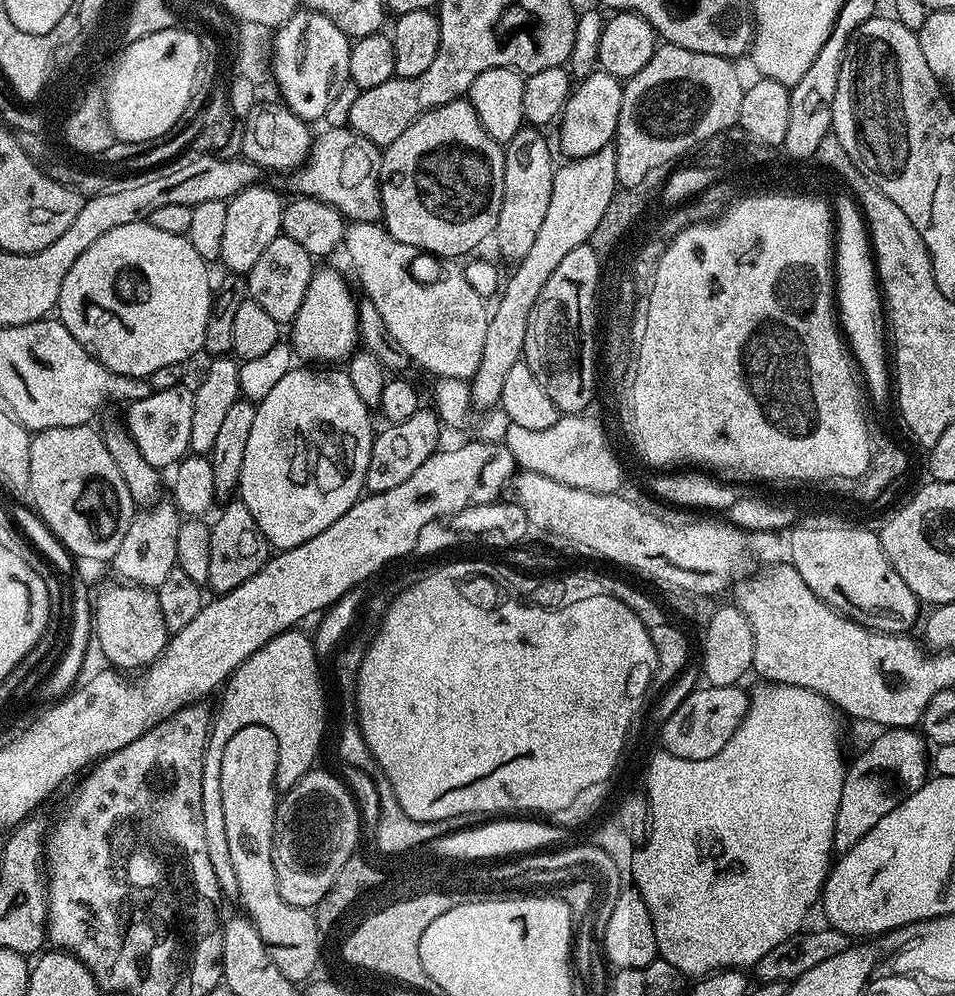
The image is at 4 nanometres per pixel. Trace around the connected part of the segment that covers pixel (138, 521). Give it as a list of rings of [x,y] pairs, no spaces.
[[[164,498],[159,502],[151,505],[147,510],[137,511],[136,516],[130,522],[130,530],[126,530],[126,538],[122,538],[122,546],[118,546],[118,550],[110,561],[110,567],[117,572],[121,581],[130,584],[139,584],[142,588],[155,590],[166,578],[166,574],[170,574],[170,570],[176,567],[176,555],[178,554],[178,530],[182,523],[181,513],[171,499]]]

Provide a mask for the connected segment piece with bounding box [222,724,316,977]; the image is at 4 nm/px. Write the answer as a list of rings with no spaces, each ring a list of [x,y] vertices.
[[[242,726],[242,730],[238,730],[230,737],[230,742],[226,742],[226,751],[222,754],[222,815],[226,821],[226,842],[230,849],[230,862],[234,865],[234,874],[238,881],[238,890],[236,896],[243,911],[246,913],[252,925],[258,930],[258,934],[262,934],[262,942],[270,950],[270,954],[274,958],[274,962],[278,967],[284,968],[289,976],[304,976],[309,968],[312,968],[316,952],[316,932],[313,928],[312,920],[305,915],[308,909],[299,908],[298,906],[290,906],[290,902],[286,902],[286,898],[282,898],[282,894],[278,894],[278,878],[274,874],[274,858],[272,851],[274,850],[274,818],[276,817],[276,805],[278,803],[278,789],[276,787],[276,775],[278,774],[278,738],[274,738],[274,734],[270,730],[266,730],[266,726]]]

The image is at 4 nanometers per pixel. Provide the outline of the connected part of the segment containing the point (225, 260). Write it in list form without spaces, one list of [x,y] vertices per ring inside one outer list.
[[[257,182],[251,188],[242,190],[237,196],[227,201],[226,227],[222,234],[222,250],[219,263],[228,267],[232,274],[246,274],[258,262],[259,256],[266,251],[266,246],[281,235],[282,214],[284,213],[285,197],[280,197],[264,182]]]

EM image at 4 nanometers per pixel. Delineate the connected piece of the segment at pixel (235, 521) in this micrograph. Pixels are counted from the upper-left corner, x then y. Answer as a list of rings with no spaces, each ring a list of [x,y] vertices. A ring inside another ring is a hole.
[[[239,498],[233,499],[233,504],[226,505],[220,517],[211,521],[210,527],[210,574],[207,587],[213,588],[216,594],[229,592],[258,574],[258,570],[269,558],[270,545],[258,522],[254,522],[254,514],[246,510]]]

